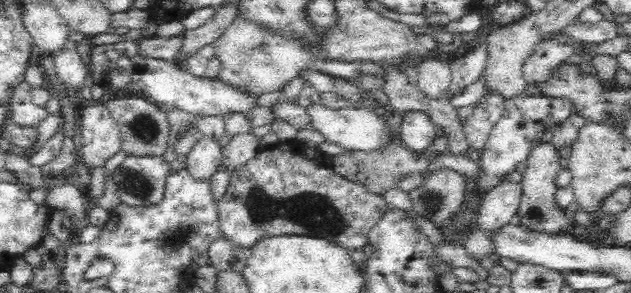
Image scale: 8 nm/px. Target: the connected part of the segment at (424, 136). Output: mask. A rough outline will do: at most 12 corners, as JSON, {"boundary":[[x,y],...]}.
{"boundary":[[402,114],[402,144],[424,153],[438,137],[430,117]]}

